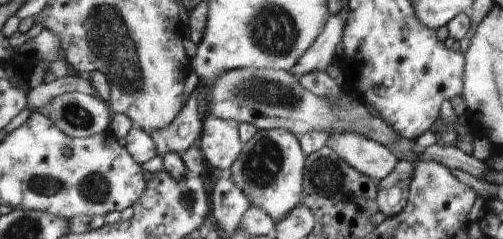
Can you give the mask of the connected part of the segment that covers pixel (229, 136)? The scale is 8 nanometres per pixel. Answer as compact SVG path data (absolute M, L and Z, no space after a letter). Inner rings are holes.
M208 114L203 119L200 144L207 163L222 171L232 169L243 149L239 124Z

